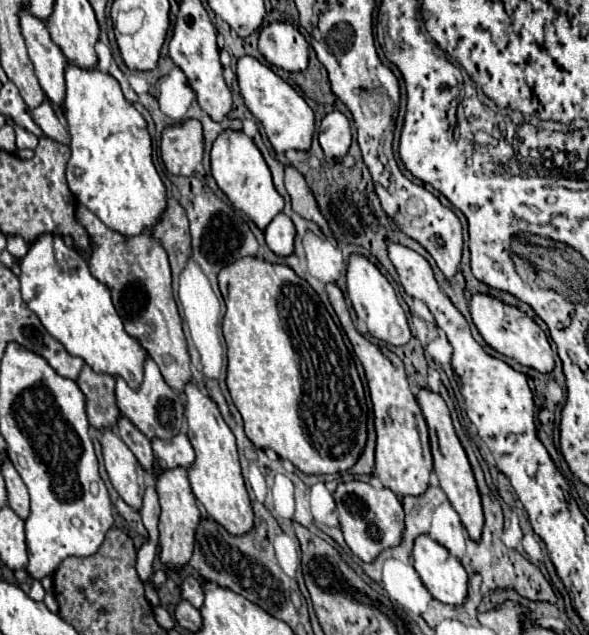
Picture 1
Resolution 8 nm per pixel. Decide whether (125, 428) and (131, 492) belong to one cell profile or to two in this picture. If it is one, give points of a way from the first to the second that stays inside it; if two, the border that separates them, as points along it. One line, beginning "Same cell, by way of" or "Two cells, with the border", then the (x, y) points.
Two cells, with the border (117, 431), (123, 443), (131, 449), (132, 454), (135, 455), (148, 477)

